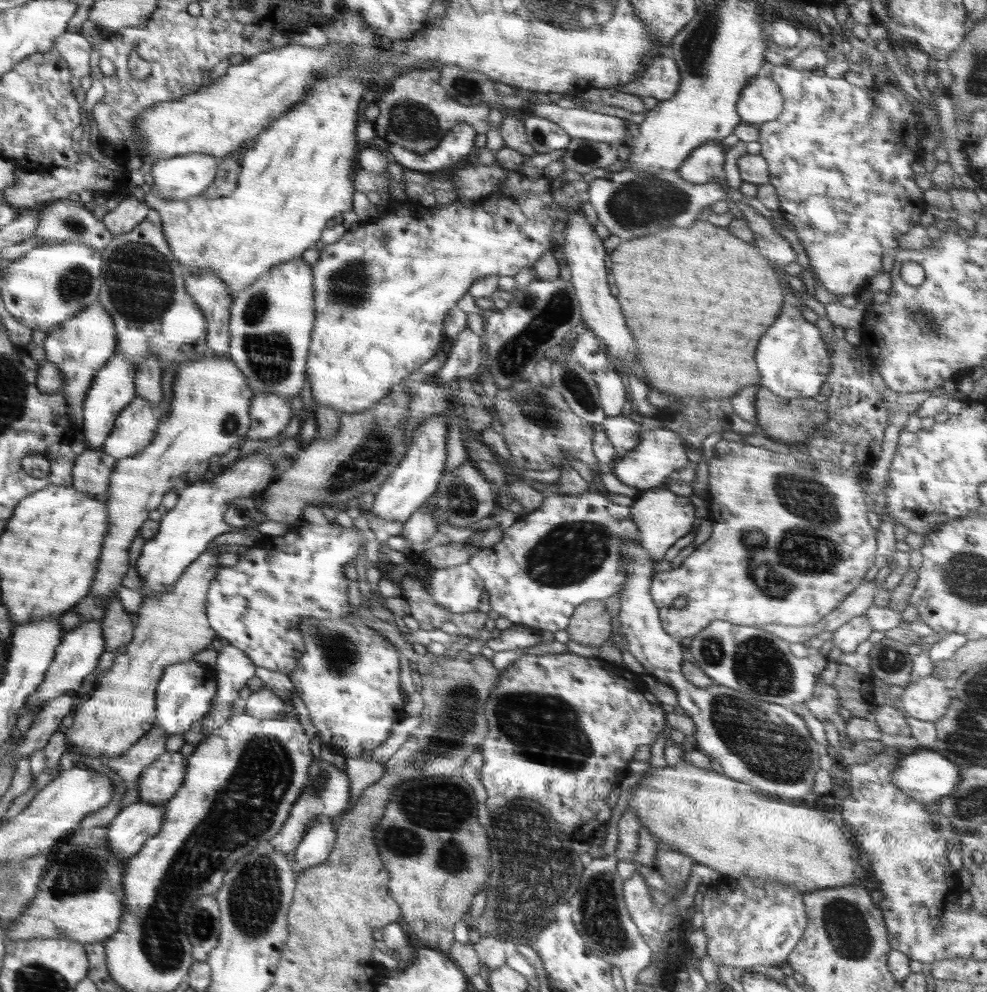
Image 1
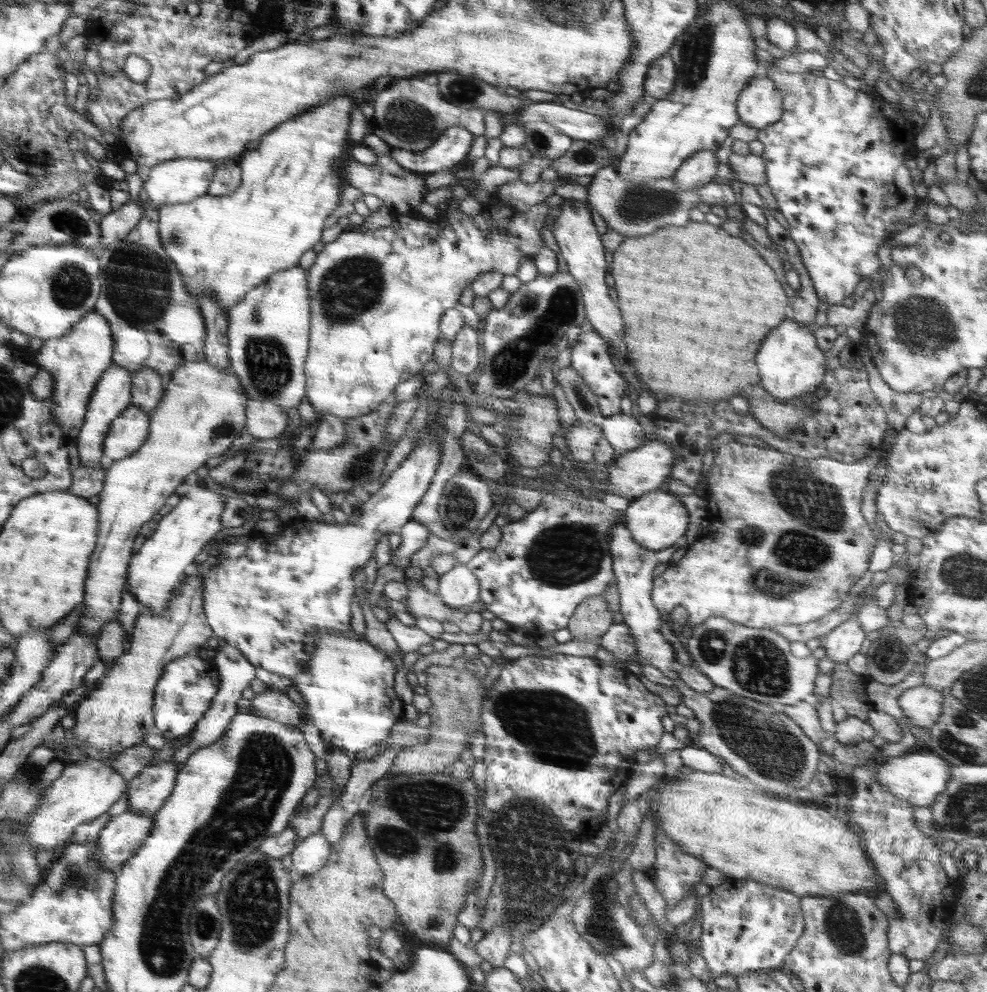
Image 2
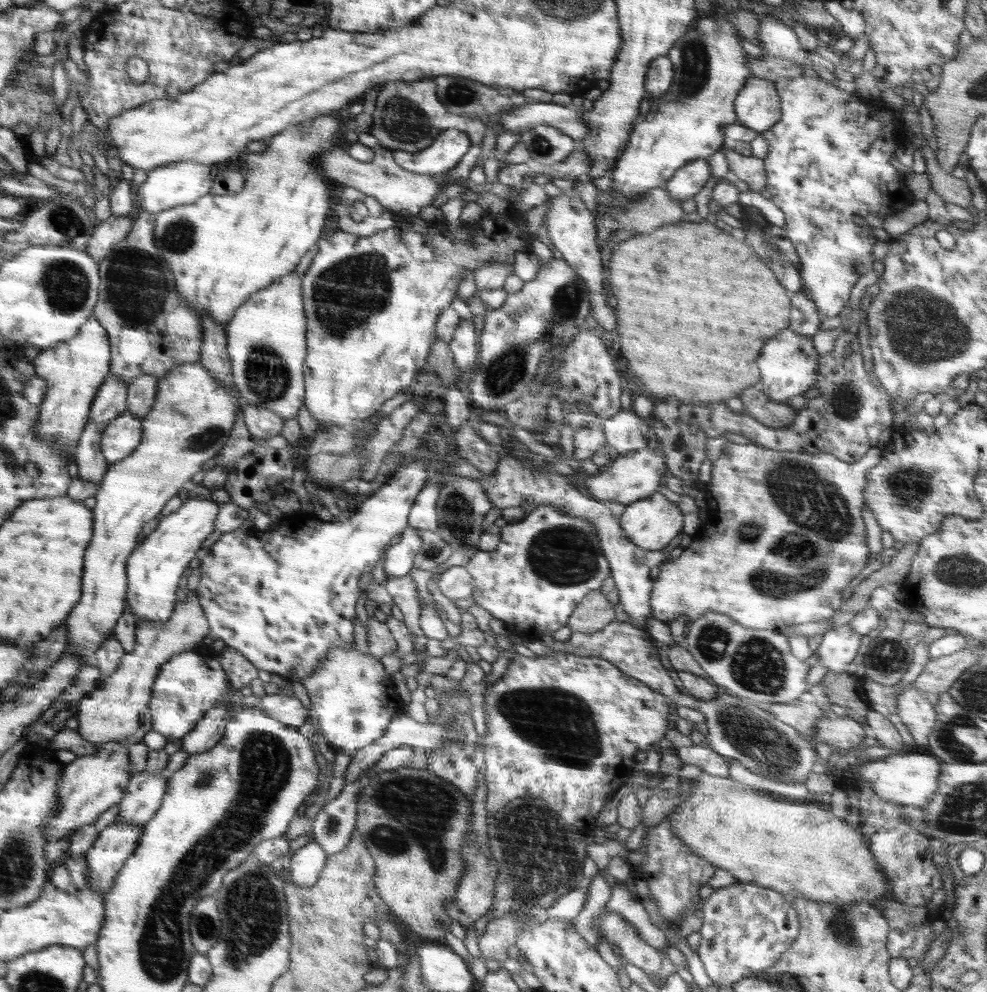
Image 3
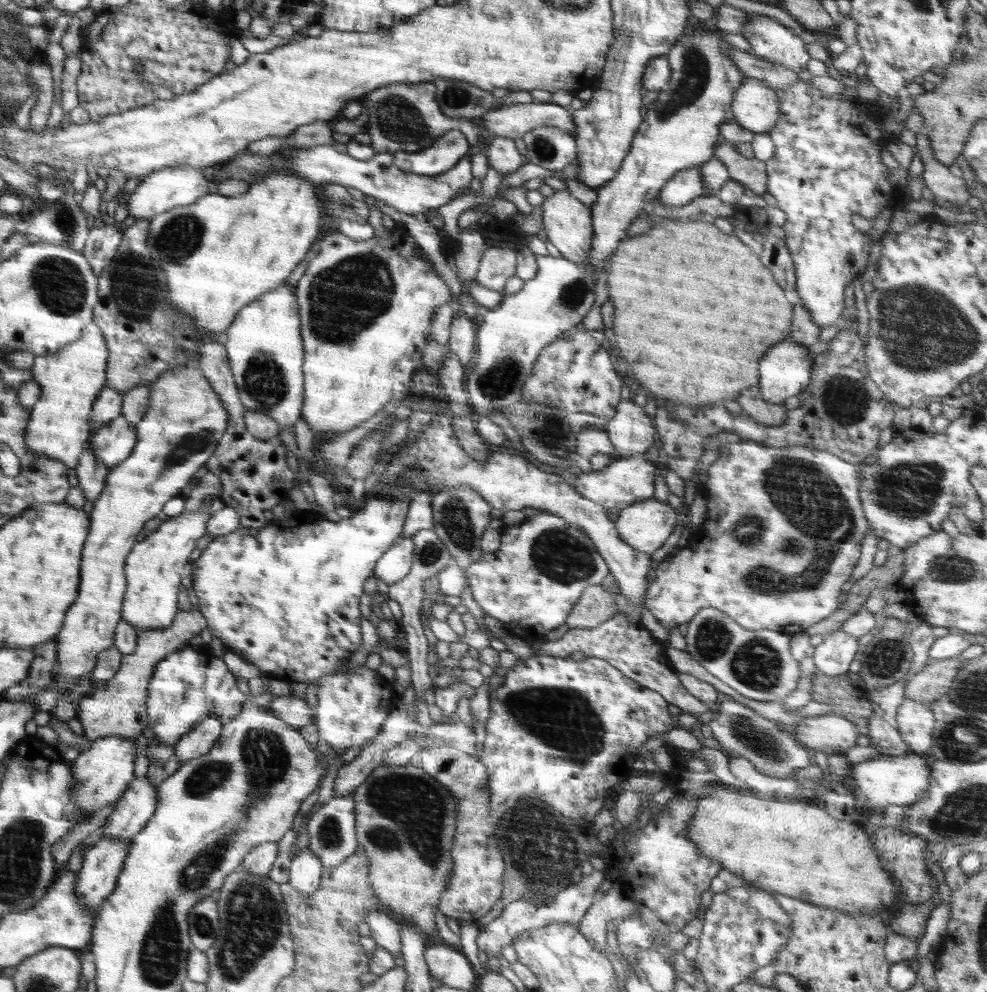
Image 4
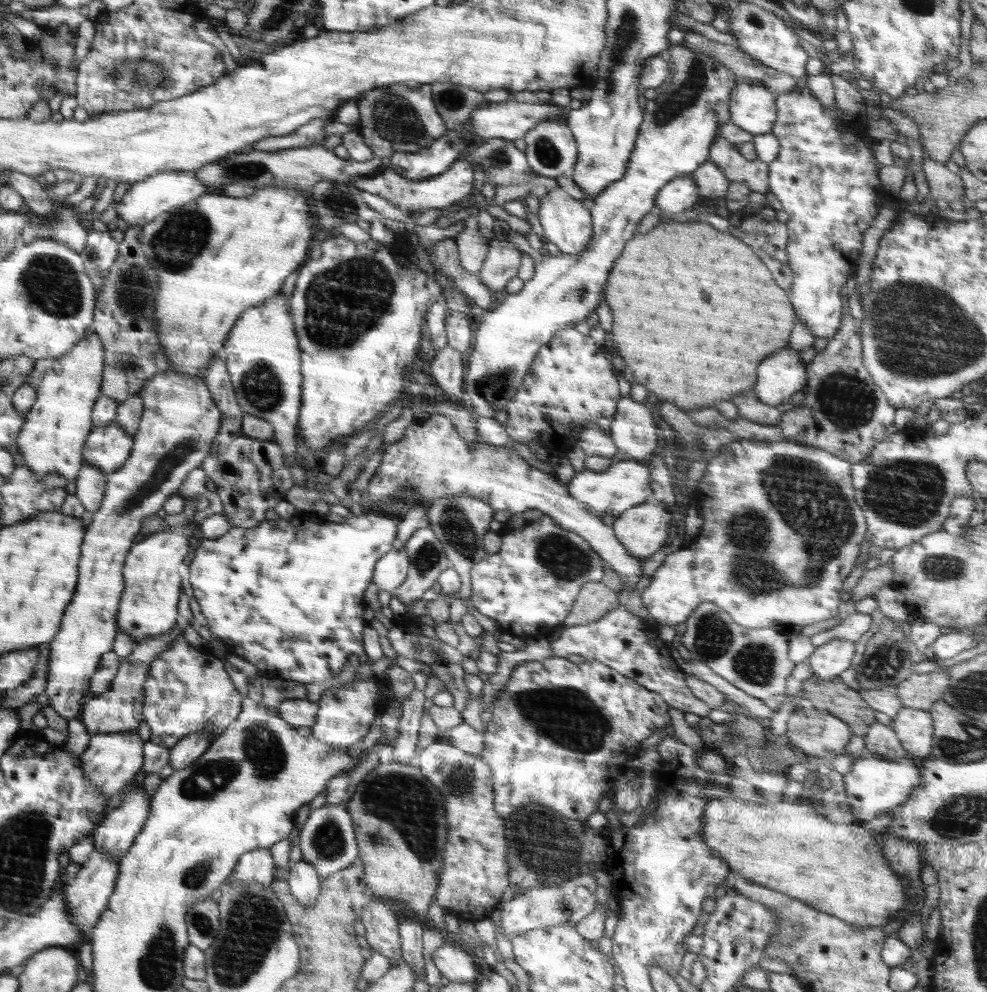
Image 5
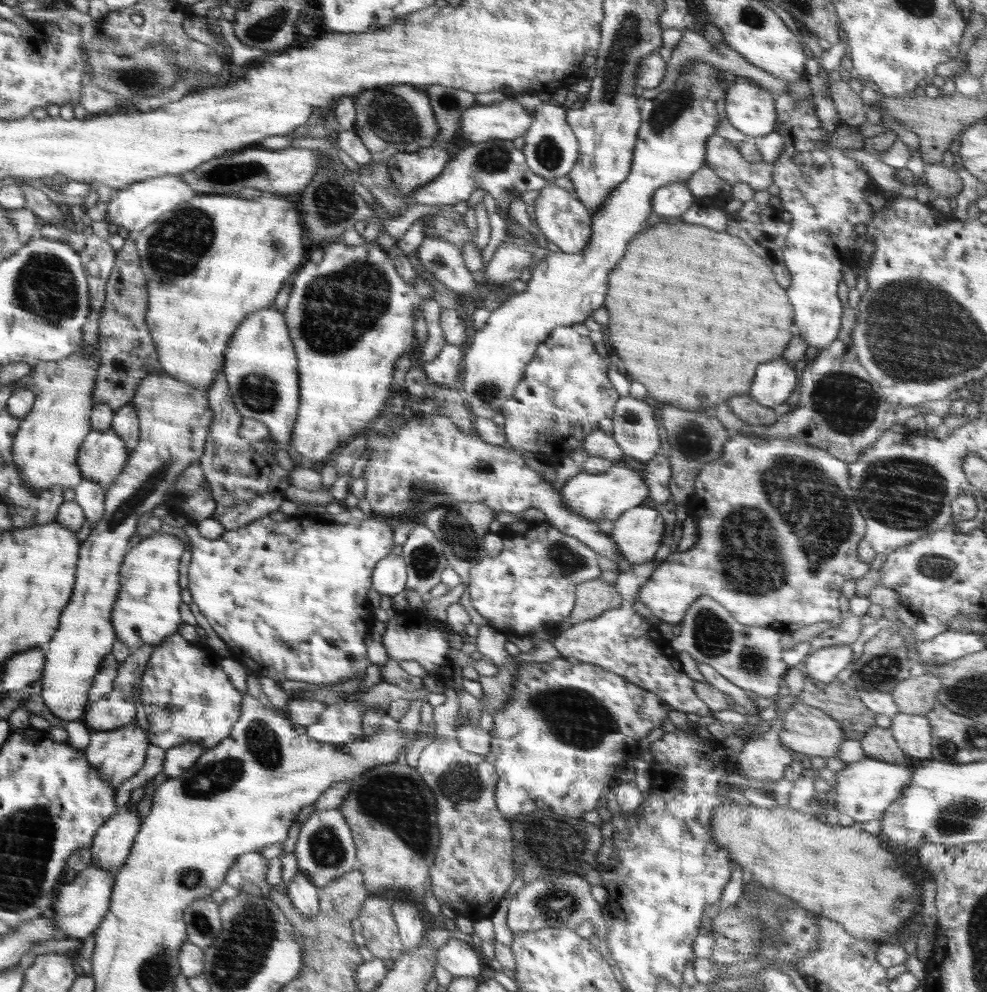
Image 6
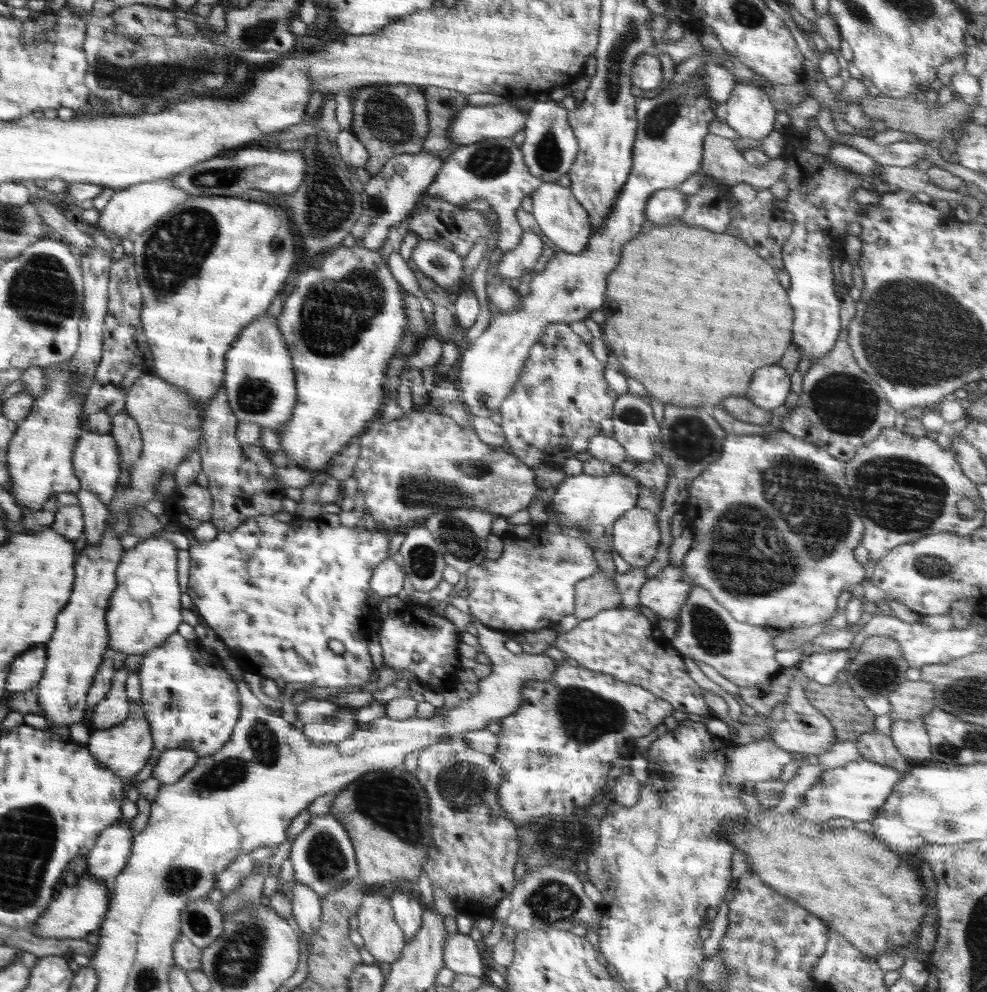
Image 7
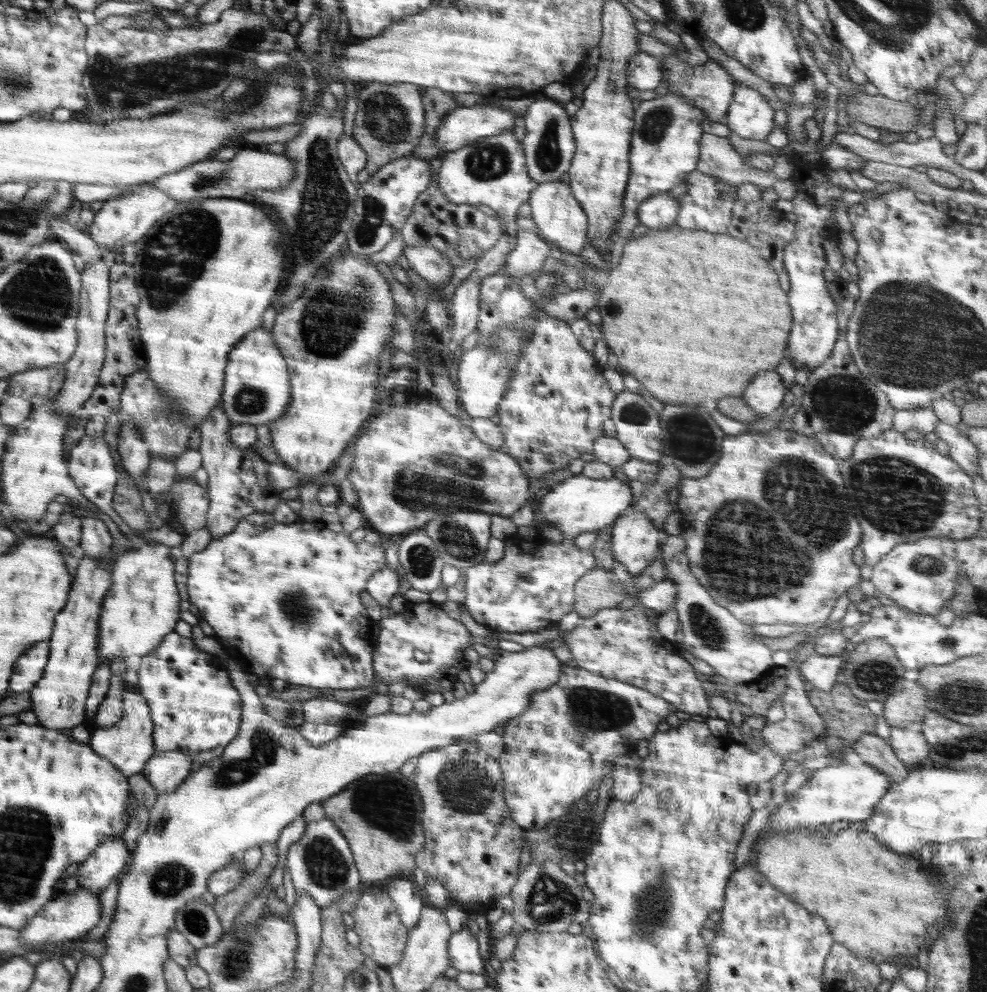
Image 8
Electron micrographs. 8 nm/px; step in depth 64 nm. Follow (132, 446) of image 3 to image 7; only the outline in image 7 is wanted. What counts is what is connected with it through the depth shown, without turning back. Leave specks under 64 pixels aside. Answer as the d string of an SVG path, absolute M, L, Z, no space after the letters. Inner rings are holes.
M85 432L73 454L73 464L81 479L81 488L98 494L109 511L120 476L118 456L118 443L110 432Z

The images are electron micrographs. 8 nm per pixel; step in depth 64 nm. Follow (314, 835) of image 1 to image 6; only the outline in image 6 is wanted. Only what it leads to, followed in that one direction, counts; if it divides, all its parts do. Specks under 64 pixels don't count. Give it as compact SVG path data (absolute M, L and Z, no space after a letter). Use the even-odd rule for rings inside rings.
M298 869L287 888L287 894L296 910L304 917L314 917L319 909L319 888L308 877L308 873Z

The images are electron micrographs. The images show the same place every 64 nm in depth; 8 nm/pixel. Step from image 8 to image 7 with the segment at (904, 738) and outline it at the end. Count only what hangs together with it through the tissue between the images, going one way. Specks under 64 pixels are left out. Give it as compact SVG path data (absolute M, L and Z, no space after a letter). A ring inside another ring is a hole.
M893 720L890 738L906 760L930 758L930 739L923 720Z

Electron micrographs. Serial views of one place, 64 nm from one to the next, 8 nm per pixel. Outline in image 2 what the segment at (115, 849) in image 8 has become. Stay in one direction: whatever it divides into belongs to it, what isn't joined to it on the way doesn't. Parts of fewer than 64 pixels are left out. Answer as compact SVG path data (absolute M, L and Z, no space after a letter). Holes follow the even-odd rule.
M174 759L147 766L128 782L126 791L129 800L128 809L134 813L152 813L155 815L164 801L170 796L176 784L179 768Z

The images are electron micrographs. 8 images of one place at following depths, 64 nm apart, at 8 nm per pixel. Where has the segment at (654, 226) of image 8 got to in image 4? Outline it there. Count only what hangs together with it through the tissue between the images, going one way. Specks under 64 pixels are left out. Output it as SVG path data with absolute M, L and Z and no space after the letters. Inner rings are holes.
M689 168L678 172L671 180L668 180L666 185L660 189L658 199L666 207L681 207L694 197L702 195L703 191L701 168Z

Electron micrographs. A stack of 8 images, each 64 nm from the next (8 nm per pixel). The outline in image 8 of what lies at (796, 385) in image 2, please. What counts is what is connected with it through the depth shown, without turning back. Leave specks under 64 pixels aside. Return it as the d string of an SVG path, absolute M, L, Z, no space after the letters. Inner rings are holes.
M772 369L760 372L740 397L758 415L770 417L776 415L776 409L782 405L784 394L788 391L789 388L784 386L780 374Z

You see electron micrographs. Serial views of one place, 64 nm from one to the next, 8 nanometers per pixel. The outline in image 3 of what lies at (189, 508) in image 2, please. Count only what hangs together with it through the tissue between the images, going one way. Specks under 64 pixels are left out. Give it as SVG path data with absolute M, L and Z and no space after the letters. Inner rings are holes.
M210 496L184 497L182 505L176 509L176 512L164 516L154 532L145 537L142 544L138 544L138 550L130 555L130 607L136 615L137 622L150 620L151 622L162 623L171 618L177 600L175 593L178 590L184 570L192 558L203 552L202 542L214 532L214 522L216 522L220 507L221 505Z

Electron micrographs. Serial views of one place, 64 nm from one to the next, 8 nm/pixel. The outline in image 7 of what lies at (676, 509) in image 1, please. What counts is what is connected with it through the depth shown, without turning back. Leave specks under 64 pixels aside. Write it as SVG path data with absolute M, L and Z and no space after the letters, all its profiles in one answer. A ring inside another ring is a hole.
M636 506L614 522L608 539L632 568L645 568L661 543L658 524L659 518L653 512Z

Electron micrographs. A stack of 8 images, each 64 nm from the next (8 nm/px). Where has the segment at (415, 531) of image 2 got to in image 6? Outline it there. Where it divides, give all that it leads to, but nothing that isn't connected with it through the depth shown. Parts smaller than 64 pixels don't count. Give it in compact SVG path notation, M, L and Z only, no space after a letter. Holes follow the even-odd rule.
M390 553L376 563L371 577L371 587L380 595L391 598L404 591L407 581L406 563L402 556Z

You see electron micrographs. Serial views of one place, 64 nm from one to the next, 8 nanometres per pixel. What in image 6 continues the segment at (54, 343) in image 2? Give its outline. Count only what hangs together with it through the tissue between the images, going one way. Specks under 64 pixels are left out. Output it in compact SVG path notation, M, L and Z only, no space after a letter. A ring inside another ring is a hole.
M98 345L90 347L79 347L74 354L70 355L69 358L62 359L61 361L46 361L40 362L33 366L30 373L27 375L27 378L22 380L22 385L24 389L31 390L35 394L35 401L30 409L28 415L21 419L20 430L16 432L16 438L13 440L13 455L14 455L14 464L18 465L18 472L21 473L22 479L25 480L26 485L30 488L30 491L44 491L49 490L50 487L57 485L62 485L64 488L76 488L82 478L81 467L78 464L78 459L80 458L81 444L85 442L86 435L92 430L92 410L93 410L93 397L94 389L97 387L97 377L98 377L98 368L101 367L101 352Z

